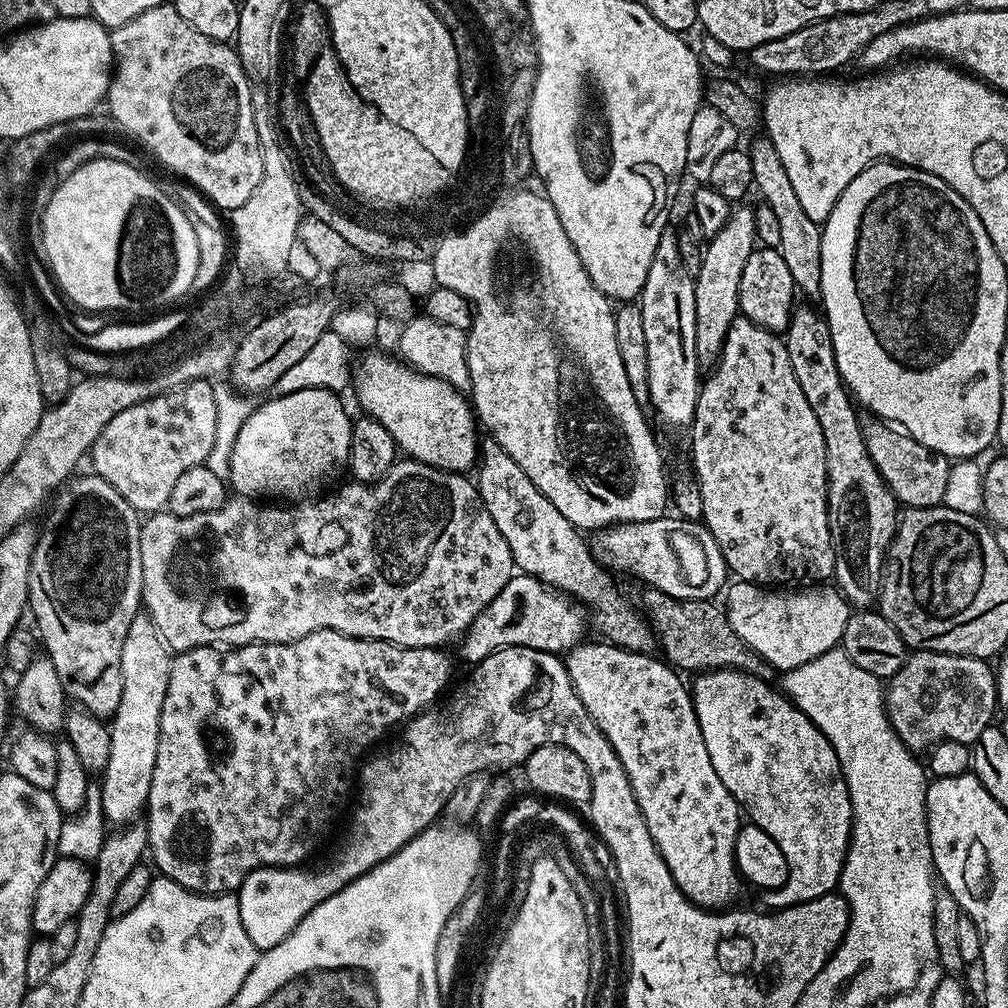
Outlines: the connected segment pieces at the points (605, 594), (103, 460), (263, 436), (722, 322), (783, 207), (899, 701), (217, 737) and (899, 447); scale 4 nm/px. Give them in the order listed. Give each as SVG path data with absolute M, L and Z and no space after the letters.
M491 438L485 440L478 456L480 473L474 476L474 483L480 490L480 497L486 510L490 510L490 518L494 518L494 526L498 526L502 538L506 538L506 546L510 546L513 565L523 575L538 578L549 588L557 588L560 592L586 606L590 613L591 623L592 620L596 623L597 630L604 635L601 637L607 643L616 644L628 652L651 653L657 647L656 635L652 633L652 628L648 625L643 611L634 604L632 608L631 602L626 597L620 596L620 588L616 585L615 580L617 577L607 567L598 563L592 554L589 541L580 537L583 536L581 529L575 528L572 521L567 520L554 507L554 502L550 502L550 498L546 498L546 494L542 494L542 490L538 490L538 486L534 486L534 482L530 482L530 478L526 478L526 470L522 470L522 466L518 466L518 462L514 462L514 458L510 458L510 454L506 454L506 450L502 450L502 446L498 446Z
M207 380L183 384L173 392L164 392L160 396L150 398L146 402L138 402L138 406L130 406L130 410L122 410L122 414L114 414L110 422L106 422L106 430L96 439L90 449L90 461L95 475L100 476L138 514L151 514L167 509L168 499L178 478L186 474L194 466L207 461L210 450L214 446L214 432L217 425L217 407L214 402L214 388Z
M304 389L268 399L272 398L261 408L253 407L234 438L230 488L238 496L304 502L323 493L327 484L347 469L353 417L348 416L341 397L330 389Z
M733 207L730 218L718 234L707 241L704 248L702 266L696 275L694 290L694 318L696 319L694 342L698 362L701 369L708 370L720 359L720 351L726 342L726 334L730 334L730 326L736 321L740 311L740 283L742 270L746 270L746 262L757 247L756 214L750 207Z
M767 135L755 137L752 145L747 145L746 151L750 154L750 167L754 170L754 188L763 203L770 210L774 210L774 218L778 218L778 242L775 247L782 254L782 262L790 270L790 278L794 278L797 293L801 297L820 295L822 282L822 231L821 225L802 210L802 202L798 202L798 194L794 194L794 186L786 175L786 166L782 166L782 158L778 150L774 150L772 141Z
M918 650L911 653L899 674L891 677L886 684L886 707L888 709L888 720L892 724L892 729L898 734L900 741L902 741L913 754L927 753L934 745L941 744L947 740L950 742L962 742L969 746L975 744L978 734L982 734L982 730L986 730L990 727L993 723L992 715L994 715L995 712L998 712L995 669L990 665L991 663L989 661L980 660L973 656L950 655L947 652L921 652Z
M327 628L306 634L306 638L289 644L242 644L227 650L209 646L179 653L172 661L170 682L162 702L158 758L154 762L154 778L150 782L146 805L148 852L155 871L191 892L232 894L240 889L246 874L254 870L303 865L307 861L304 859L315 850L316 843L339 818L344 803L347 800L349 803L358 780L358 769L369 755L368 747L378 743L395 724L403 725L437 703L436 695L447 686L452 676L452 660L444 652L447 651L440 648L403 648L381 640L360 640L357 636L347 636Z
M879 418L865 419L862 427L866 450L874 466L878 466L878 474L882 474L886 486L901 505L908 508L934 508L943 505L950 467L949 457L931 452L907 432Z

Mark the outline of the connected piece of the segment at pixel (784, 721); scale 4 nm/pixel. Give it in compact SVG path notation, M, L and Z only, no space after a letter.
M718 668L699 673L693 680L696 681L690 684L692 705L710 762L714 762L718 778L722 778L722 786L734 794L747 819L778 842L778 850L782 850L786 858L787 873L779 886L765 891L768 893L764 896L763 907L768 910L789 908L837 891L852 831L852 803L834 746L830 746L818 726L814 726L779 687L762 678L754 678L735 668Z

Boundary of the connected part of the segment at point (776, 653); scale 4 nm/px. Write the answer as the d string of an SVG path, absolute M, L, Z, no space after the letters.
M732 582L727 585L726 611L734 634L742 638L766 662L781 673L802 666L818 654L826 654L844 639L850 605L832 586L800 586L795 590L773 590L768 586Z

